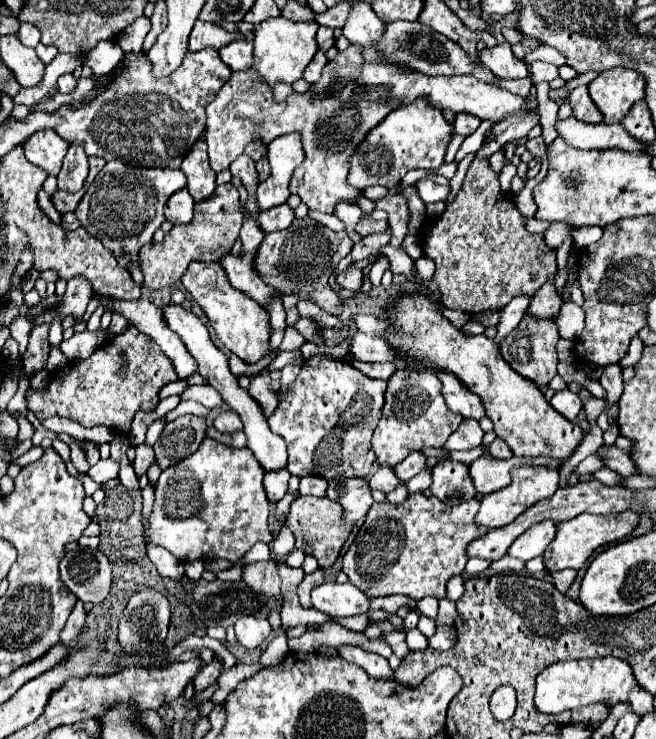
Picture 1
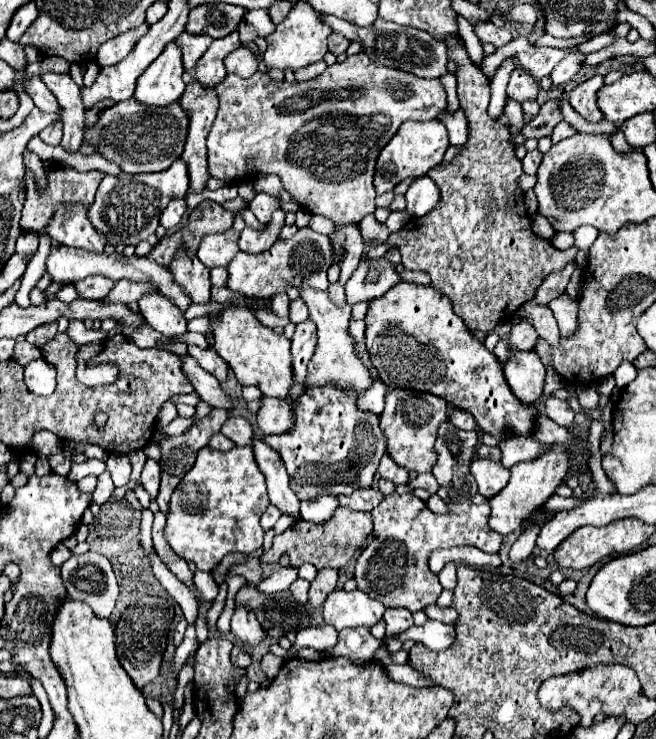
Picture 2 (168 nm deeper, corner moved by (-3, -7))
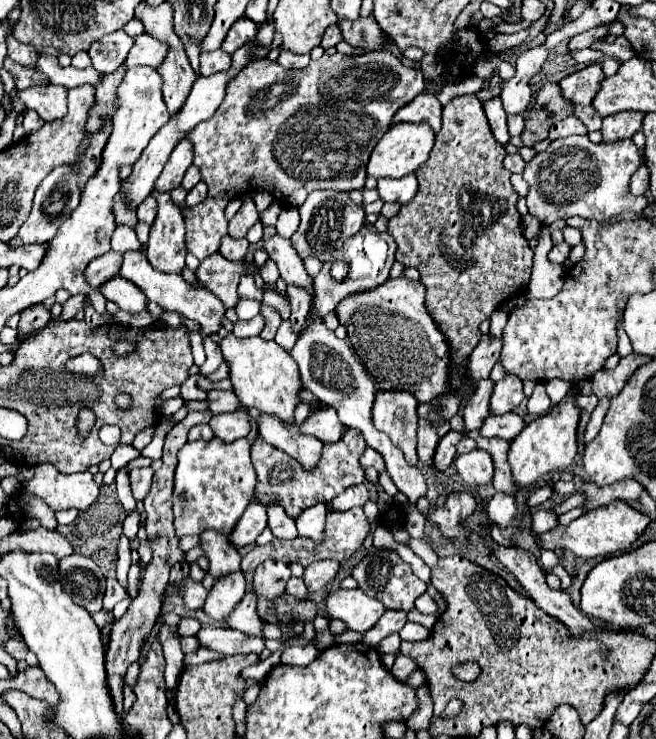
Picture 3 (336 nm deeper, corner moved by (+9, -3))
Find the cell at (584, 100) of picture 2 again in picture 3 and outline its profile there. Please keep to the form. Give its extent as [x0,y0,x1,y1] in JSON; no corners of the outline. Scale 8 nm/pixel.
[560,62,604,106]

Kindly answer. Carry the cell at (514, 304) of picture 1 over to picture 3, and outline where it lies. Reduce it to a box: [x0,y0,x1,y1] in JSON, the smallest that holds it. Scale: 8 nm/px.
[548,242,572,264]

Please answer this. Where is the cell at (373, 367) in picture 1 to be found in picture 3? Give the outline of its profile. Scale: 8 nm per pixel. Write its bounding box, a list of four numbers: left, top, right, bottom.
[298,408,344,442]

